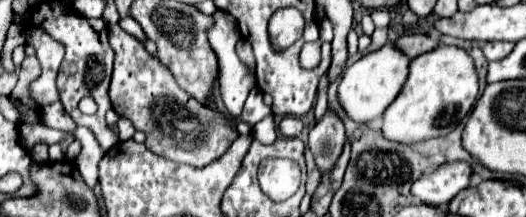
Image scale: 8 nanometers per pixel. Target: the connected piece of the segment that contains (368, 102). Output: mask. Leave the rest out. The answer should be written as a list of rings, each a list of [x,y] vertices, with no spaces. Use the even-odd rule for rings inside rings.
[[[388,43],[382,49],[364,55],[352,67],[348,67],[338,85],[338,101],[346,111],[346,115],[356,123],[368,123],[380,117],[400,93],[408,77],[408,63],[410,59],[402,51],[398,51],[392,43]]]

